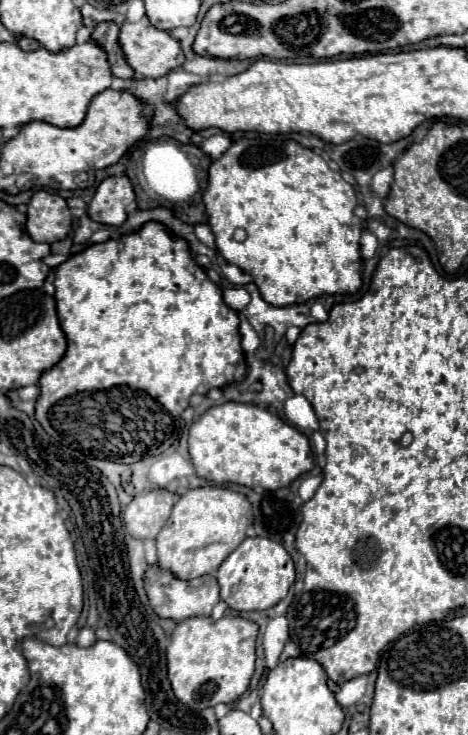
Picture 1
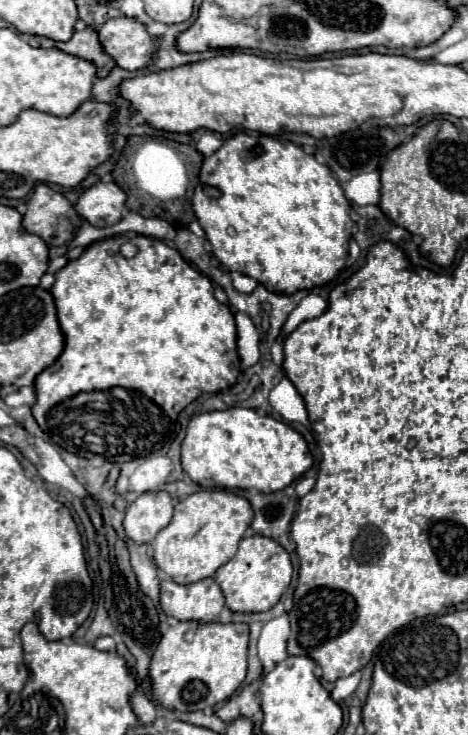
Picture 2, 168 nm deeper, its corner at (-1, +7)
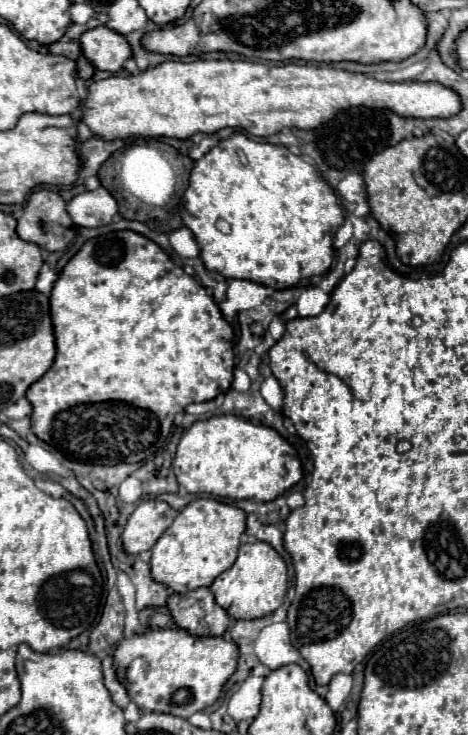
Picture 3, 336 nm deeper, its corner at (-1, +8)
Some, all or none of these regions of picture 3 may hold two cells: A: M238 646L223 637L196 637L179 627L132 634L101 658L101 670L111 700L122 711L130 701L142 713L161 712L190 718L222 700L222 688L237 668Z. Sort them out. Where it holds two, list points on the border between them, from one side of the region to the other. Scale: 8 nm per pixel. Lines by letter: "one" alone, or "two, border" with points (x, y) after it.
A: two, border (110, 653), (116, 677), (125, 687), (127, 696), (131, 700)

